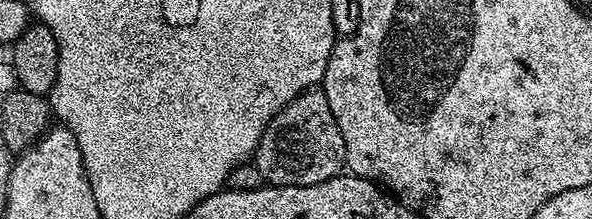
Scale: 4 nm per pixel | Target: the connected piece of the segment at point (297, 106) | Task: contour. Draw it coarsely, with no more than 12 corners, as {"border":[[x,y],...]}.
{"border":[[322,89],[273,118],[252,162],[272,186],[343,173],[344,136]]}

